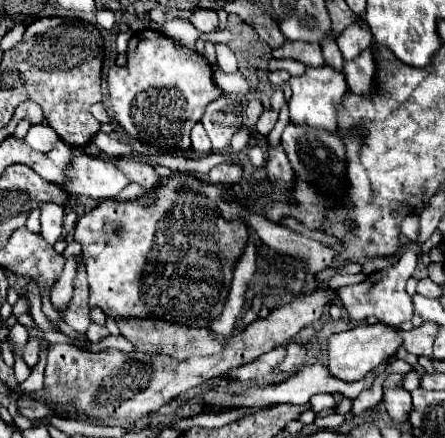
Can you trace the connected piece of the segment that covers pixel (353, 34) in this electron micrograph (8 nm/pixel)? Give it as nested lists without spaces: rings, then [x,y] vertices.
[[[355,23],[355,25],[349,25],[339,37],[337,37],[337,45],[339,45],[339,49],[341,49],[341,53],[343,53],[343,57],[347,59],[347,61],[353,61],[357,55],[361,55],[361,51],[363,49],[367,49],[367,45],[371,45],[373,43],[373,35],[369,33],[369,29],[367,29],[367,25],[359,25],[359,23]]]

